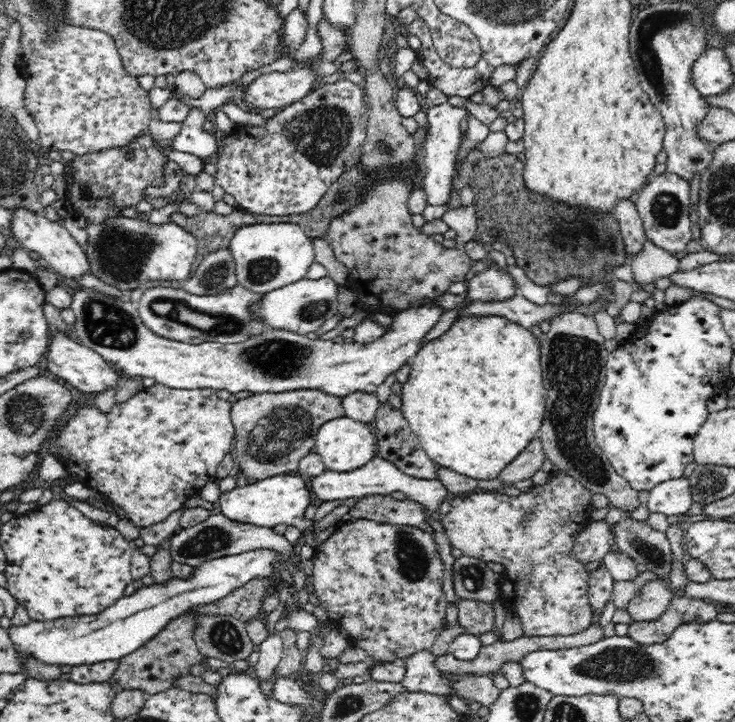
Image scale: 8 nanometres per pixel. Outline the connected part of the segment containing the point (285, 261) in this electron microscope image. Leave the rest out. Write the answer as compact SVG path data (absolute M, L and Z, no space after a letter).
M257 222L256 224L242 226L236 230L236 234L233 234L228 249L232 251L232 257L236 263L237 284L258 294L264 294L306 278L310 265L315 262L312 240L297 224Z

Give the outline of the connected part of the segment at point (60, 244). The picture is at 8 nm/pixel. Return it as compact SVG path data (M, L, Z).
M24 207L12 210L11 236L22 246L38 254L48 262L47 269L60 273L66 278L77 280L83 274L90 273L90 265L81 245L68 233L61 221L49 220L44 213L29 211Z

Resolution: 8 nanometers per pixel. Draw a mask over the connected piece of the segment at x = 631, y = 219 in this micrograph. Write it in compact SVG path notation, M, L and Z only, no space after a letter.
M622 198L614 206L613 212L622 233L627 256L638 254L644 248L647 236L637 206L629 198Z

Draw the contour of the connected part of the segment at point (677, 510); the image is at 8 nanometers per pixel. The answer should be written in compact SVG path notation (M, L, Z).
M676 477L657 484L650 491L646 506L651 514L686 515L692 508L692 489L688 477Z

